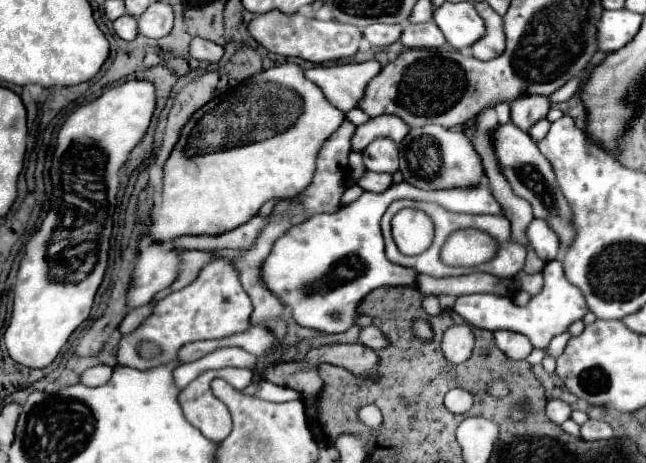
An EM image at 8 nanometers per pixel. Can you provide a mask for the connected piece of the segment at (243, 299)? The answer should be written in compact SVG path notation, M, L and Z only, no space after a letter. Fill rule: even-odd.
M213 250L213 260L199 270L199 276L191 284L159 300L153 308L153 314L149 314L149 318L145 318L145 322L141 322L141 326L133 334L121 336L121 342L117 348L117 366L149 370L161 364L175 362L179 348L189 342L219 340L225 336L233 336L237 332L245 332L249 328L251 312L253 312L251 300L247 298L239 282L237 270L233 268L233 253ZM141 340L151 340L159 344L163 354L151 360L141 358L137 354L137 344Z

